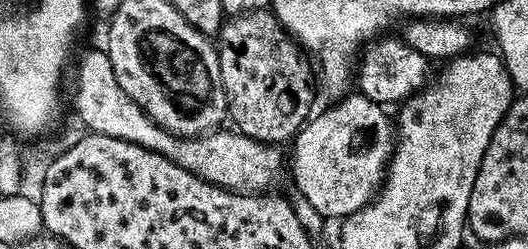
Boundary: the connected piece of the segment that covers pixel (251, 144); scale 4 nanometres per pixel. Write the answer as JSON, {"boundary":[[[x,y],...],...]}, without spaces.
{"boundary":[[[106,51],[87,52],[79,60],[79,81],[75,84],[75,112],[80,121],[86,124],[91,132],[100,132],[103,136],[112,136],[128,140],[134,144],[139,144],[143,148],[148,148],[154,152],[159,152],[185,170],[197,174],[202,180],[207,180],[210,184],[216,184],[222,188],[228,188],[231,192],[254,192],[263,194],[267,188],[279,176],[279,151],[274,144],[263,144],[260,140],[249,138],[245,134],[234,130],[212,130],[205,132],[201,136],[177,136],[174,132],[165,130],[161,126],[154,124],[147,115],[121,90],[117,82],[117,74],[113,74],[113,66]]]}

